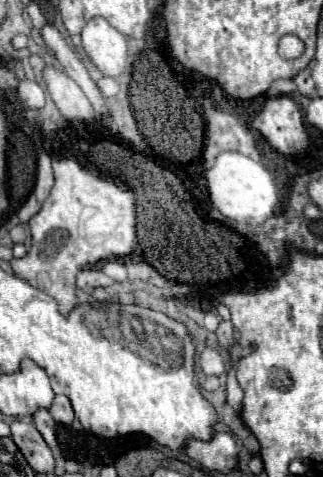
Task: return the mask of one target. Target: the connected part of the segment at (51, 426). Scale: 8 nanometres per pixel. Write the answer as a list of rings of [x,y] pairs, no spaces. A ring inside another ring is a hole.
[[[37,408],[35,414],[33,414],[33,424],[37,426],[37,430],[41,432],[43,440],[49,444],[49,448],[59,454],[59,444],[57,444],[57,438],[55,438],[55,420],[53,416],[49,414],[47,408]]]

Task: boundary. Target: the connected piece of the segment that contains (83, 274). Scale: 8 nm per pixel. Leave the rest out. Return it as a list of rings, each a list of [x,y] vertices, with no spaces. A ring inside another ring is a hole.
[[[87,268],[81,270],[77,276],[77,288],[79,290],[93,290],[93,288],[109,288],[113,284],[113,280],[109,276],[105,276],[101,270],[95,268]]]

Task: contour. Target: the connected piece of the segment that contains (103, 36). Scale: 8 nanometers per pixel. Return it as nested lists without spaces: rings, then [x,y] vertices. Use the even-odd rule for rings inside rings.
[[[93,18],[85,24],[83,50],[103,76],[117,78],[127,64],[127,38],[107,20]]]

